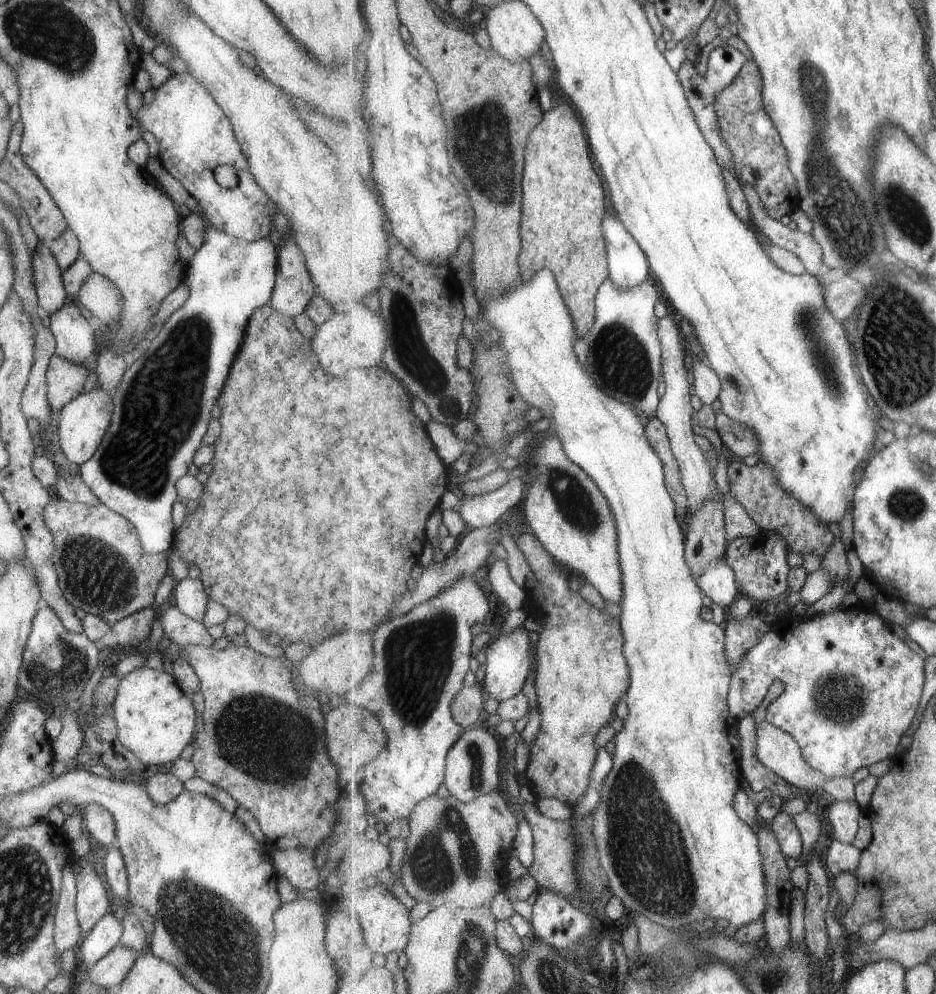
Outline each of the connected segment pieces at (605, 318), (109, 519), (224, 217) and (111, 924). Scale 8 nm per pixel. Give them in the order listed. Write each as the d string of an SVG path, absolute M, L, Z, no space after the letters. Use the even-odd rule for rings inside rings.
M651 279L633 290L620 289L608 280L596 300L597 320L594 329L586 337L590 344L588 368L599 386L617 400L636 408L647 421L656 417L662 400L661 385L664 383L663 340L660 337L660 318L655 312L659 301L660 290L656 284L652 284Z
M54 497L44 510L44 523L55 539L54 569L59 577L60 589L71 606L100 616L110 626L140 610L155 606L158 585L170 573L168 552L147 554L139 542L137 529L124 516L108 509L103 503L91 506Z
M187 71L186 73L172 73L171 76L158 88L152 88L154 100L145 104L136 114L140 127L151 132L160 143L159 160L163 168L198 202L204 214L206 223L213 228L223 231L230 237L255 242L262 238L269 238L270 233L276 230L273 222L274 214L280 213L276 204L268 194L256 183L250 171L246 156L240 150L240 144L235 138L232 124L214 101L214 98L197 82ZM218 164L230 164L238 174L238 186L234 190L220 188L214 180L214 168Z
M107 913L96 922L95 928L84 936L80 946L80 963L90 968L99 962L109 951L120 944L123 927L112 913Z

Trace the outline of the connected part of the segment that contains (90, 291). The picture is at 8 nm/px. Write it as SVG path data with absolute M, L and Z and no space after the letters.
M91 272L78 292L80 304L102 321L103 326L115 322L121 314L121 293L103 275Z

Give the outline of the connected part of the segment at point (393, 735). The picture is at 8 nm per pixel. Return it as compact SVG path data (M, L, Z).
M465 575L438 597L420 604L400 620L390 620L376 632L373 674L368 676L358 693L350 691L340 699L342 703L359 705L374 712L389 735L386 751L351 776L346 786L346 790L357 790L367 797L369 814L365 824L370 827L383 833L388 825L399 819L411 818L416 806L436 795L440 786L447 782L448 756L468 732L468 728L455 720L452 702L465 688L464 680L470 672L470 660L474 656L473 647L477 640L474 626L486 622L488 615L496 612L497 604L492 590L479 586L478 580Z

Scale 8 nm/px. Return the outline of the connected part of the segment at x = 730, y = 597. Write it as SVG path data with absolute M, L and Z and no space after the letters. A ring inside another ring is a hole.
M725 560L714 562L699 578L702 592L728 611L741 597L737 576Z

